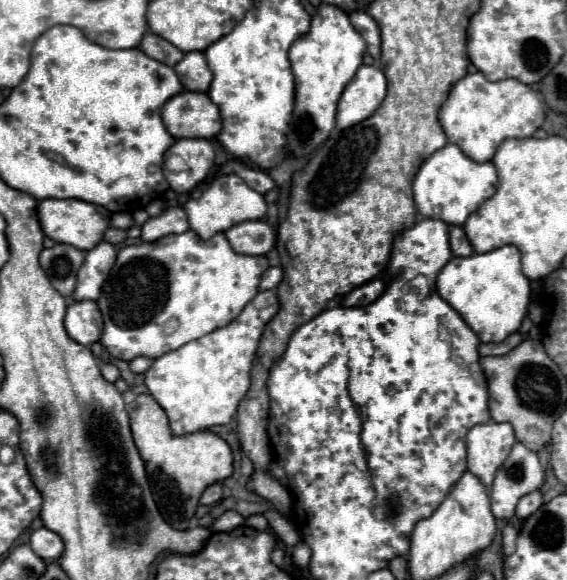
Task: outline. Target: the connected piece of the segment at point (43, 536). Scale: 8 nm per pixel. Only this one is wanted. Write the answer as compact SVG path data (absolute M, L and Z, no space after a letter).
M40 528L40 530L32 532L32 536L30 536L30 548L42 560L58 560L62 556L62 552L64 552L64 542L52 530Z

